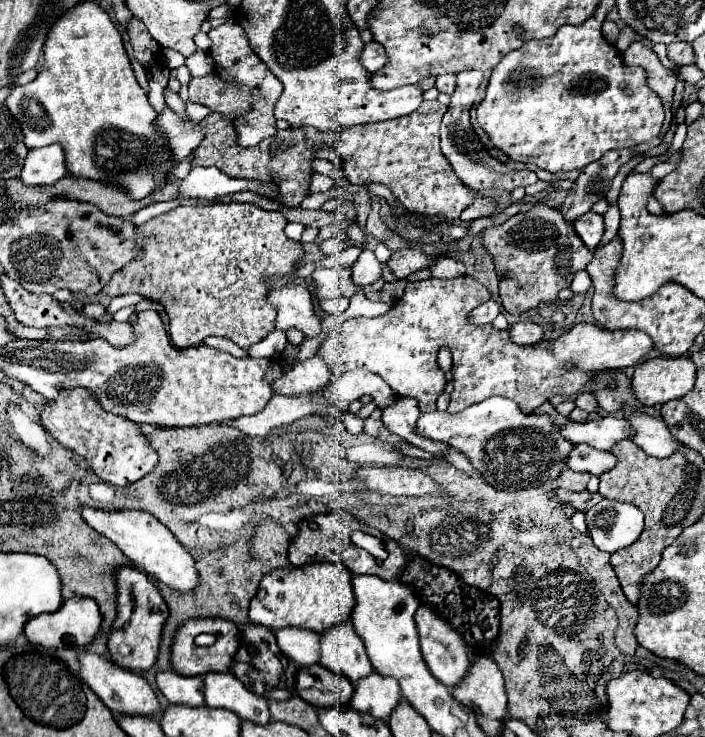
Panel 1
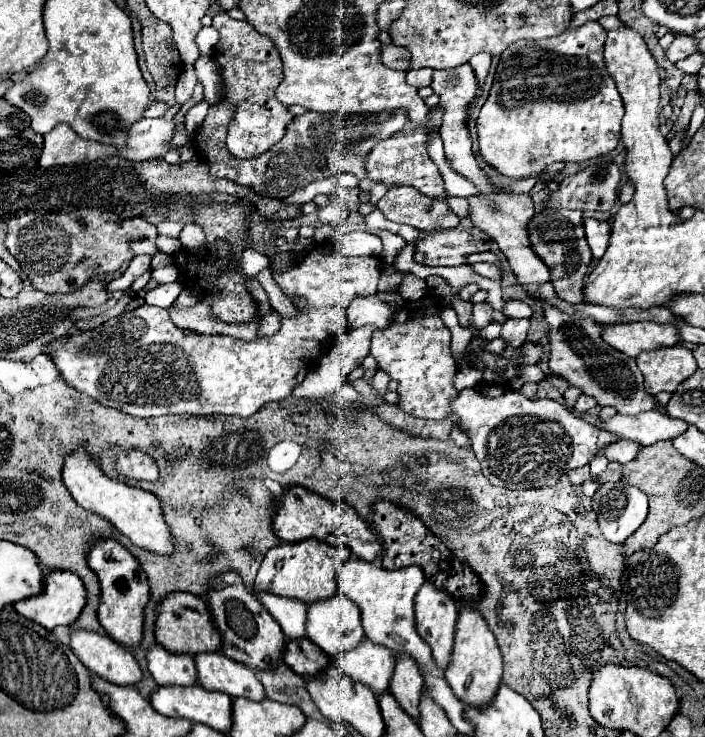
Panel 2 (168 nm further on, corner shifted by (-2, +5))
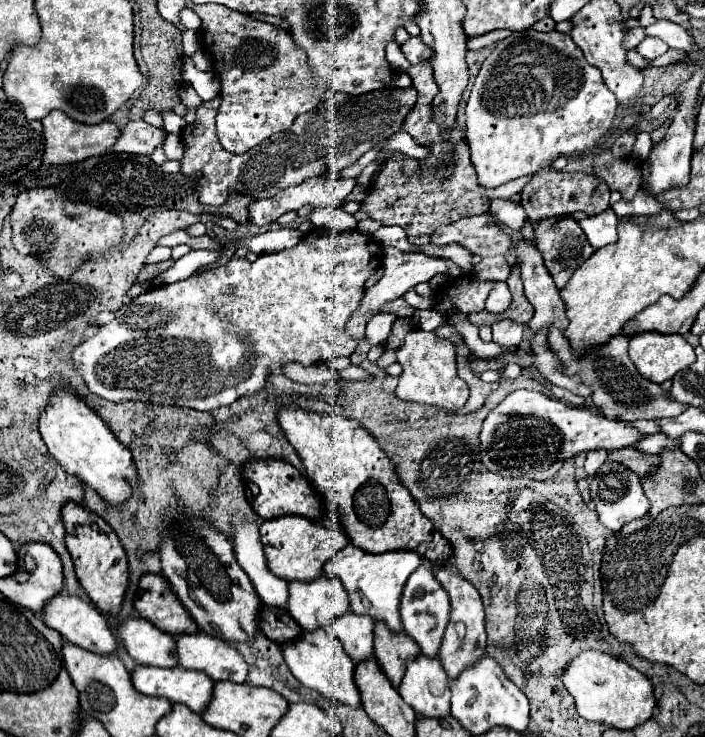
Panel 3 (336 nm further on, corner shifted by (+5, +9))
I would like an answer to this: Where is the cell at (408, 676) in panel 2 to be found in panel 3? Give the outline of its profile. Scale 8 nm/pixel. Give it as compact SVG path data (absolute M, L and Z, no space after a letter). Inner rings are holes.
M380 621L374 623L374 649L378 665L394 687L398 687L402 681L404 659L420 653L412 637L408 637L406 633L390 633L390 629L386 625L380 625Z

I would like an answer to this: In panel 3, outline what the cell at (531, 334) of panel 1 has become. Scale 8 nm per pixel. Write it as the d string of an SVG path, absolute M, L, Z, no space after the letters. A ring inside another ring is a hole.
M504 319L504 321L498 321L492 325L494 341L500 345L520 345L522 331L524 331L524 325L510 321L510 319Z

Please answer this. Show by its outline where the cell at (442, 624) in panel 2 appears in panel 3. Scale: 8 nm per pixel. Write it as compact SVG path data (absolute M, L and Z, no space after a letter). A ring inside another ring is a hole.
M422 563L408 577L404 591L402 591L400 617L402 617L402 625L404 625L406 635L410 635L420 645L420 651L428 657L436 657L440 643L442 643L444 629L448 625L448 619L450 619L450 599L448 599L448 593L444 591L444 587L436 581L432 567L428 563Z

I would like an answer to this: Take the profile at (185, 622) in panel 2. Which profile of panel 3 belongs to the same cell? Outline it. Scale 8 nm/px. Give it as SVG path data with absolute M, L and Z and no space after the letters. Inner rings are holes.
M146 573L144 577L140 577L138 587L144 591L144 595L134 601L134 607L140 617L152 621L158 629L170 635L198 631L196 623L192 621L184 605L176 599L164 577Z

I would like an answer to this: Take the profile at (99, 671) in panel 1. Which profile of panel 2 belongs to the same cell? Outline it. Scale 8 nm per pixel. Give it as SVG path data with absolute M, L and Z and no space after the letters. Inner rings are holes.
M73 631L71 649L95 677L121 687L137 687L143 681L143 673L135 657L119 643L115 645L115 641L107 635Z

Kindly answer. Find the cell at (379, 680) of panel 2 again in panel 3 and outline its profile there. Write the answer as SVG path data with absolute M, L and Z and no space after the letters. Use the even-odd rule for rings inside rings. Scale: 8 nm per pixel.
M348 611L344 617L332 621L332 629L354 661L362 661L374 653L374 621L370 617Z

